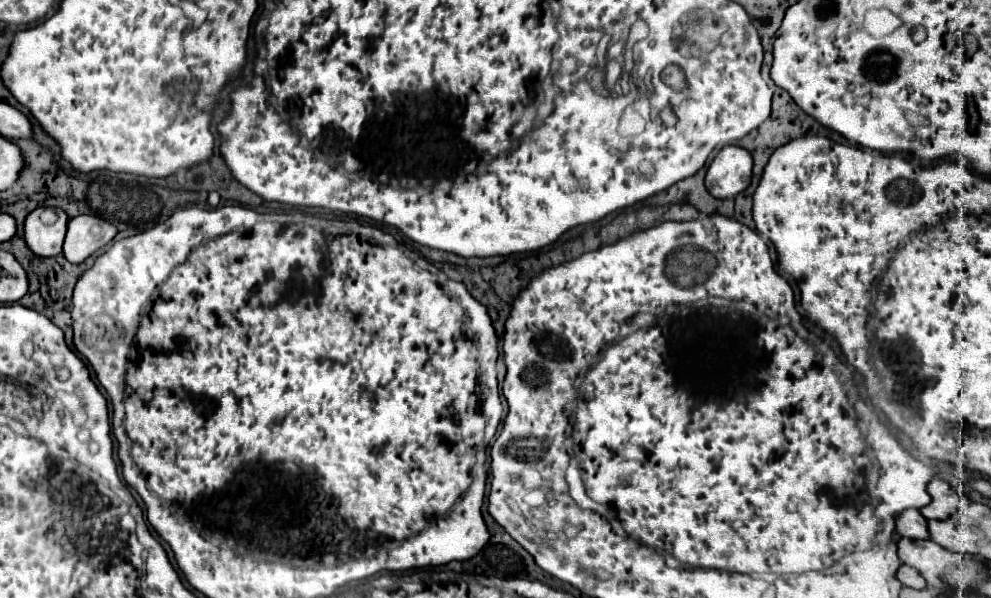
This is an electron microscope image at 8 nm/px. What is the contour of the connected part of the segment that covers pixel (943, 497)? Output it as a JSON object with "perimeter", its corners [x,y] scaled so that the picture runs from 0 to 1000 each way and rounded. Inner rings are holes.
{"perimeter":[[[942,799],[936,809],[936,823],[940,829],[940,839],[928,853],[936,870],[955,870],[969,846],[979,843],[979,836],[975,829],[971,829],[965,816],[961,816],[957,806],[953,806],[949,799]]]}

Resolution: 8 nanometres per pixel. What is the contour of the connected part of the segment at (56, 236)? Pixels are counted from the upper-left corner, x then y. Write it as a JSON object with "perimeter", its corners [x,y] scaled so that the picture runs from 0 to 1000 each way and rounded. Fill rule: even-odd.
{"perimeter":[[[42,344],[30,355],[24,371],[24,395],[28,415],[42,431],[63,425],[69,368],[71,361],[63,348]]]}

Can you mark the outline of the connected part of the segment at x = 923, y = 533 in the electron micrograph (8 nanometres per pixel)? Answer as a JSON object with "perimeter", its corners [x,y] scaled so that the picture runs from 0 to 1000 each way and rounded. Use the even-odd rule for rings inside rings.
{"perimeter":[[[912,853],[904,870],[904,890],[914,900],[934,903],[936,900],[936,870],[926,853]]]}

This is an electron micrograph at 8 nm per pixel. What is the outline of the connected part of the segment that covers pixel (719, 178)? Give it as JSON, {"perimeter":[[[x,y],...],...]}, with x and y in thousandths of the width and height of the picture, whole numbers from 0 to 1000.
{"perimeter":[[[731,244],[714,278],[712,318],[720,331],[741,331],[757,311],[759,261],[747,244]]]}

